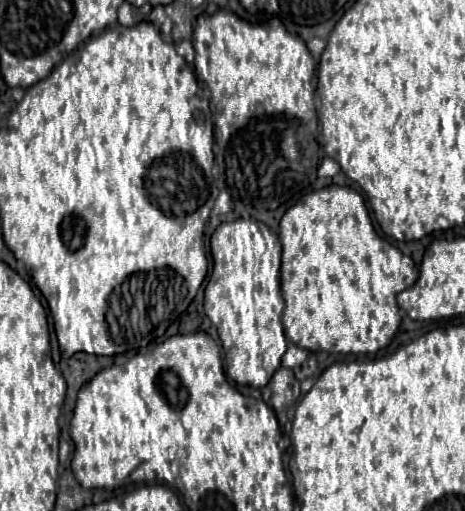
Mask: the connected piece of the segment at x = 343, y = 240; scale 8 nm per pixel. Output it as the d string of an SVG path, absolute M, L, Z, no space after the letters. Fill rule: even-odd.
M332 184L302 196L282 216L278 238L284 266L280 268L280 280L284 278L281 322L290 342L312 352L320 348L338 354L372 354L390 344L402 320L396 296L416 282L418 268L410 256L376 234L360 192Z

